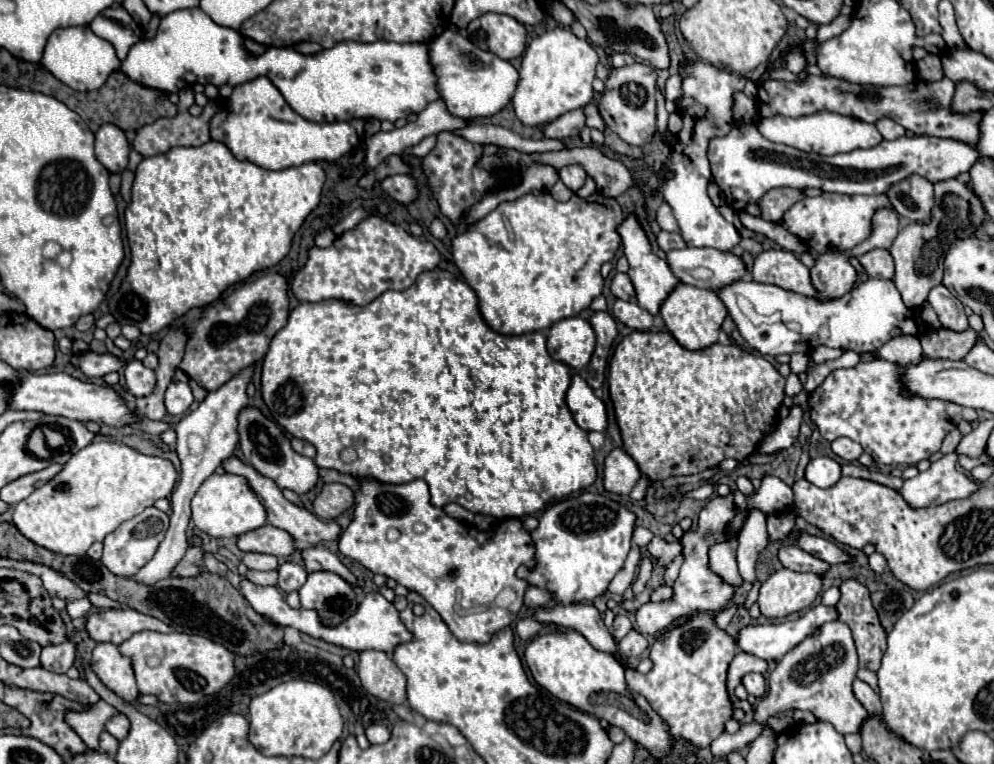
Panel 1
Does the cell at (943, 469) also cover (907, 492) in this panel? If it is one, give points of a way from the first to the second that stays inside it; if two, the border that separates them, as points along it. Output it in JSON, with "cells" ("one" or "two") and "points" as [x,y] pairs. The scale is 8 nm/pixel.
{"cells":"one","points":[[927,482]]}

